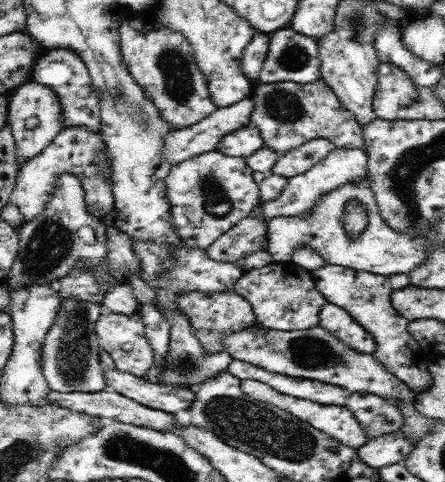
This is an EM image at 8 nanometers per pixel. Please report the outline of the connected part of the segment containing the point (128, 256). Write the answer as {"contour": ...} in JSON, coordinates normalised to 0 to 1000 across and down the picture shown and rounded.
{"contour":[[[238,469],[238,527],[207,546],[200,535],[175,535],[162,556],[137,577],[139,600],[133,614],[175,614],[189,620],[231,624],[254,600],[276,591],[294,591],[294,579],[319,579],[319,541],[308,527],[303,500],[279,477],[256,469]]]}

